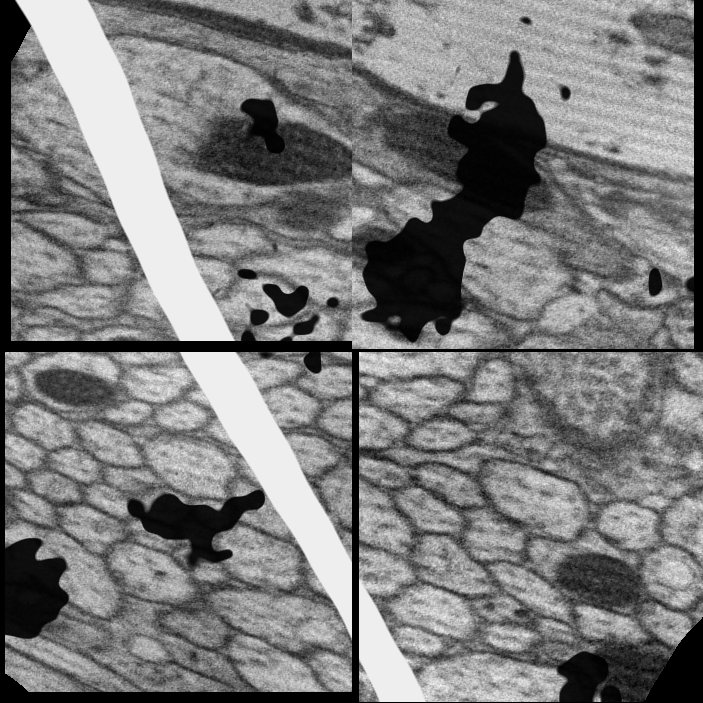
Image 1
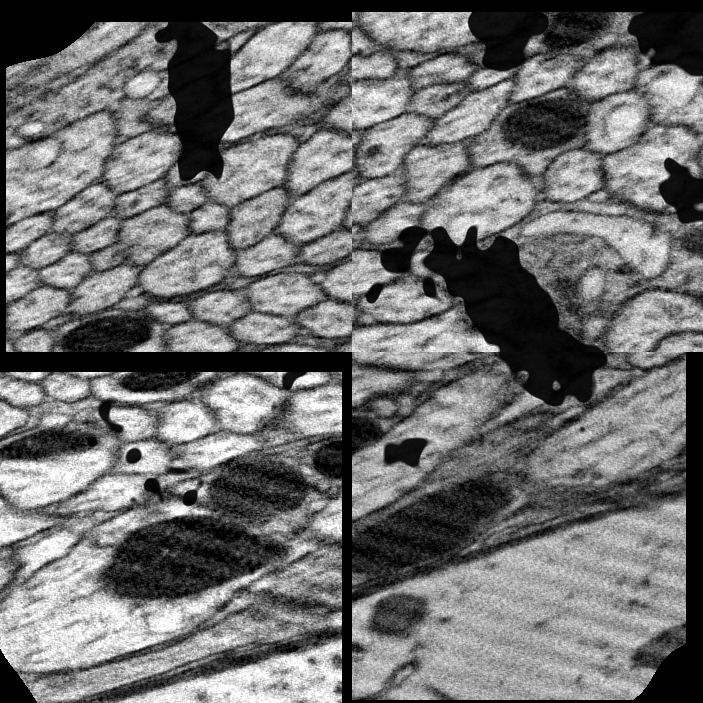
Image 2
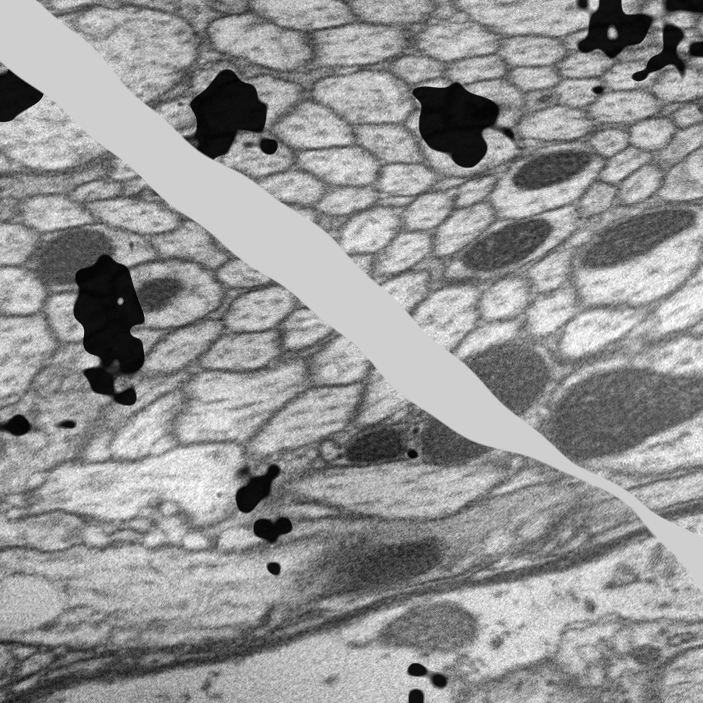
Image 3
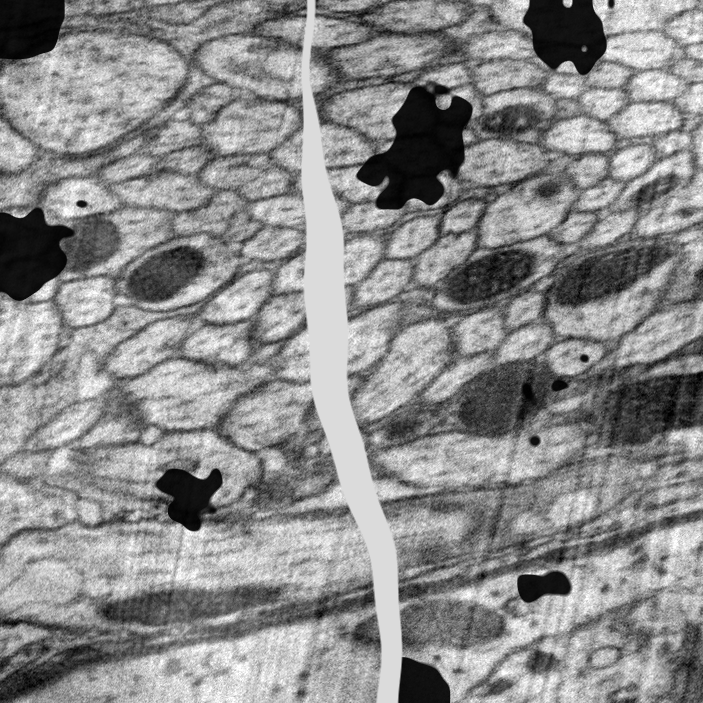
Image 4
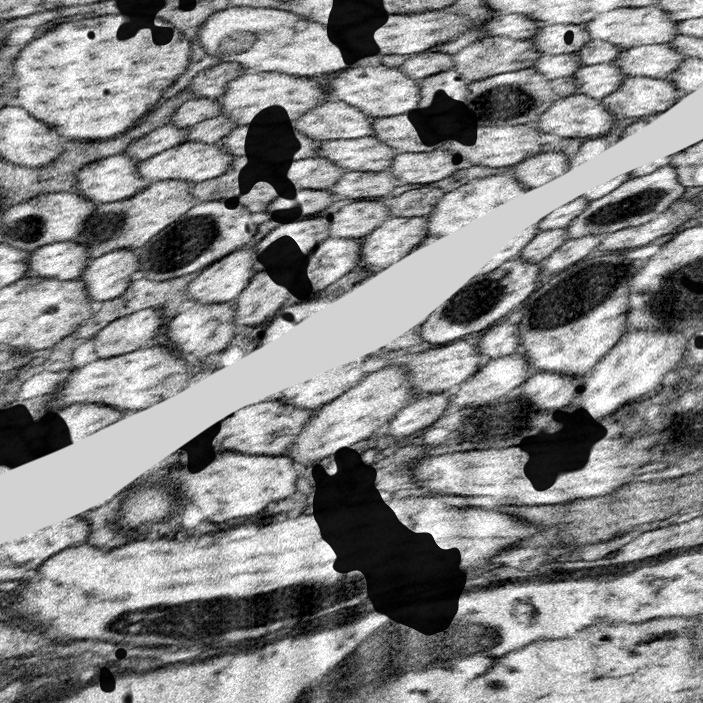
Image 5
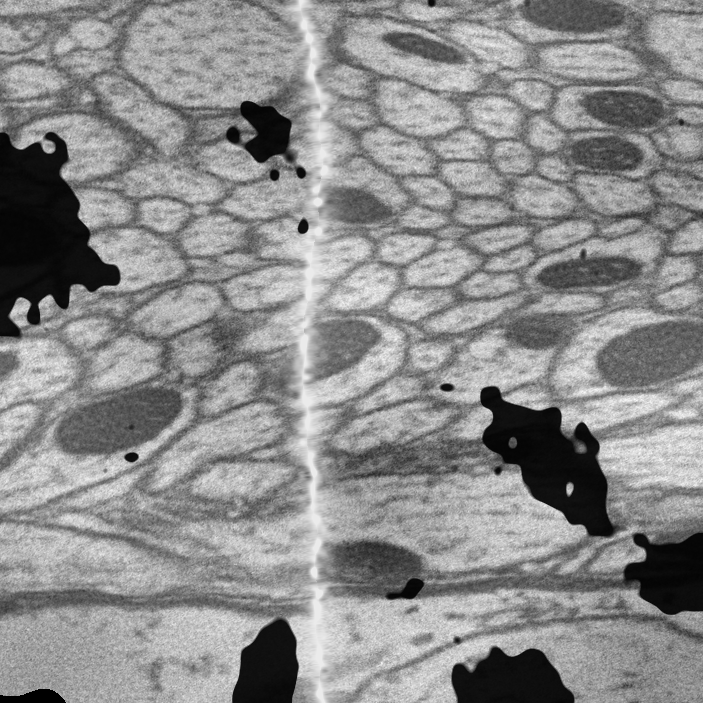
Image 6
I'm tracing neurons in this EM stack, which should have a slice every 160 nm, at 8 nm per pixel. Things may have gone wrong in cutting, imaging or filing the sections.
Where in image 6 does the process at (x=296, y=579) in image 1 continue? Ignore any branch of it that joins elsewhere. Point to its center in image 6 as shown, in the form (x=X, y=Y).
(x=499, y=118)

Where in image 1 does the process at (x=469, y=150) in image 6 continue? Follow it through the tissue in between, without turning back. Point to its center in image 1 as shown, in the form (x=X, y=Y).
(x=375, y=572)

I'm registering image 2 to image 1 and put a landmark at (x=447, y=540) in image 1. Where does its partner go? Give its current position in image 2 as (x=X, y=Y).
(x=415, y=161)

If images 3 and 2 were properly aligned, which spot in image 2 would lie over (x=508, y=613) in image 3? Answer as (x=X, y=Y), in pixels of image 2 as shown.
(x=332, y=671)

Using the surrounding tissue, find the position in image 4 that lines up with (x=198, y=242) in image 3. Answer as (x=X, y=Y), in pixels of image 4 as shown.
(x=201, y=222)

